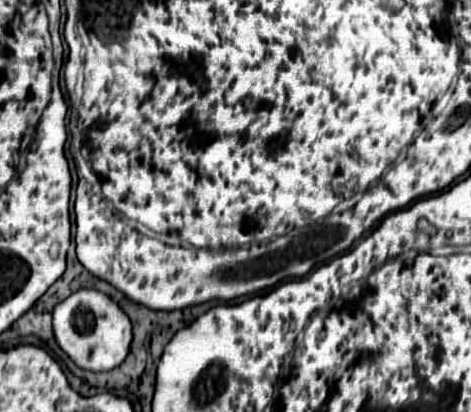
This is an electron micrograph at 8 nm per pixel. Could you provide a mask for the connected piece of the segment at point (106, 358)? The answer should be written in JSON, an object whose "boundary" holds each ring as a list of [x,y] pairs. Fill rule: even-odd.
{"boundary":[[[80,289],[56,305],[54,337],[78,367],[86,371],[110,371],[118,367],[130,351],[132,323],[106,293],[98,289]]]}

